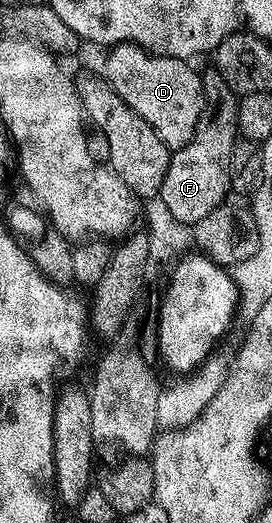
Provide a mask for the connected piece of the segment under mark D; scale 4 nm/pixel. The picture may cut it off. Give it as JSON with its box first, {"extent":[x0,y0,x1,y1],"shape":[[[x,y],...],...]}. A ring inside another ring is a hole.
{"extent":[104,43,204,149],"shape":[[[115,43],[107,51],[110,52],[106,55],[104,74],[112,89],[116,89],[123,101],[156,129],[164,145],[171,149],[188,145],[204,109],[201,74],[197,70],[194,72],[187,60],[151,55],[136,43]]]}

